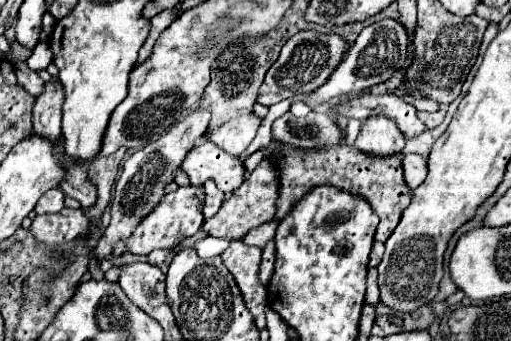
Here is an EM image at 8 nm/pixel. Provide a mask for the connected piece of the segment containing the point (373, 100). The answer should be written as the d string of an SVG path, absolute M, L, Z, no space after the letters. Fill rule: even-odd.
M363 93L353 103L335 107L335 111L339 111L345 117L359 119L359 121L365 121L367 117L375 117L375 115L391 117L393 121L397 121L399 131L407 139L413 139L427 129L423 121L417 117L417 109L413 105L405 103L403 99L395 95L387 95L387 93L381 93L381 95Z

